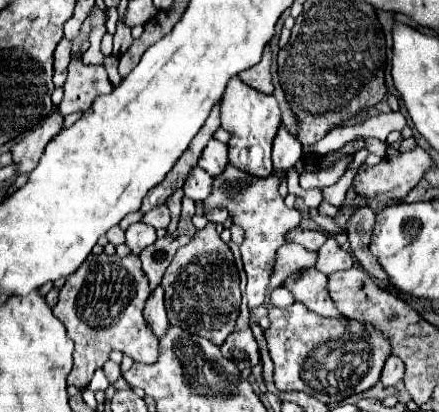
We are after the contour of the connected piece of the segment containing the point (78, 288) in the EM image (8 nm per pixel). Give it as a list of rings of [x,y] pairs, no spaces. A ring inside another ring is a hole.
[[[93,255],[73,275],[67,277],[59,291],[59,301],[53,315],[61,319],[67,337],[75,343],[73,371],[67,377],[69,385],[85,389],[97,367],[109,359],[111,351],[121,351],[133,361],[155,363],[159,357],[159,341],[143,319],[143,307],[149,297],[147,275],[141,269],[137,255]]]

